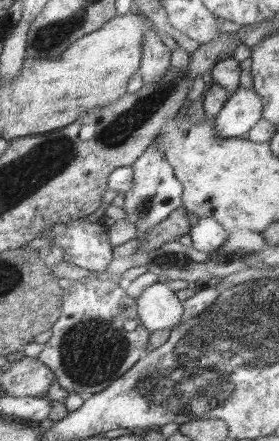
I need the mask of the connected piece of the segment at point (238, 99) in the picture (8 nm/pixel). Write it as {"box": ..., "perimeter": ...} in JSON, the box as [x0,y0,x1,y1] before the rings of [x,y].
{"box":[215,88,263,138],"perimeter":[[[238,88],[215,115],[216,134],[228,138],[246,138],[250,129],[263,118],[263,109],[262,96],[254,88]]]}

